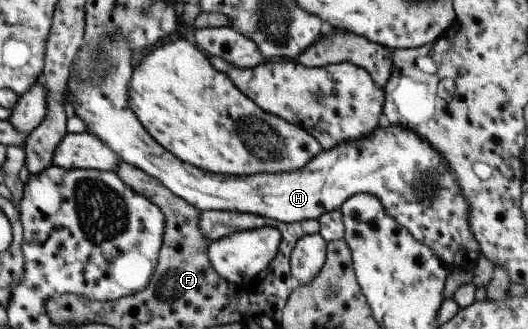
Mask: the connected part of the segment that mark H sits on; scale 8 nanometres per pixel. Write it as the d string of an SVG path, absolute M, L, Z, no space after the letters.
M113 34L113 38L103 38L103 40L99 40L97 42L97 47L105 53L107 59L105 59L105 64L103 64L103 78L99 78L99 70L95 70L93 68L93 72L91 72L91 78L89 80L81 80L81 74L79 76L69 76L66 87L71 91L71 105L73 105L73 109L70 110L70 114L79 117L85 125L87 125L87 133L89 135L95 135L101 143L105 143L113 153L119 155L121 161L125 163L131 164L133 167L140 169L154 177L155 179L159 180L163 187L167 188L168 191L171 191L171 194L183 199L188 205L195 207L197 210L201 211L227 211L227 212L238 212L239 214L253 214L259 217L265 217L266 219L271 219L275 221L279 221L281 223L291 223L297 221L303 221L307 219L317 220L323 213L329 211L337 211L339 210L339 206L343 204L349 197L360 195L361 193L369 193L372 194L374 197L377 197L381 201L381 206L383 207L386 214L389 215L393 221L397 221L398 226L403 227L415 240L419 240L419 243L423 243L426 247L431 249L431 252L438 257L438 259L445 264L447 267L457 268L460 271L473 271L473 267L480 257L480 250L478 244L475 241L475 237L473 237L473 233L469 231L469 227L467 224L467 206L468 202L466 201L466 197L463 198L460 195L459 188L455 184L455 175L449 171L449 165L441 159L441 155L437 153L437 151L433 151L431 147L429 147L429 143L427 141L423 141L417 133L413 133L413 131L409 131L409 129L403 129L403 127L395 127L395 125L388 125L386 122L383 122L381 125L377 125L376 128L367 135L367 137L363 137L363 139L353 139L353 141L347 141L347 143L343 143L342 145L335 145L333 149L327 149L319 152L317 155L313 156L305 166L301 169L281 172L281 173L255 173L249 175L229 175L229 174L216 174L210 171L205 171L195 167L193 165L189 165L180 159L177 159L174 155L171 155L169 151L163 149L150 135L143 129L143 125L139 123L137 117L133 115L133 111L129 109L129 105L127 105L127 82L129 82L129 78L131 78L131 70L133 68L133 59L131 59L131 50L129 50L129 46L127 46L127 42L125 40L121 40L123 34Z

